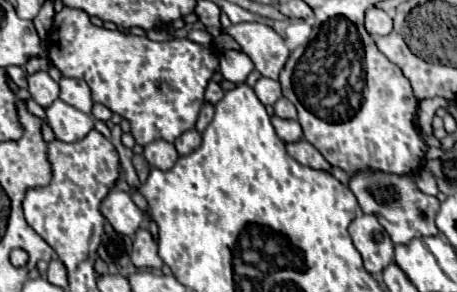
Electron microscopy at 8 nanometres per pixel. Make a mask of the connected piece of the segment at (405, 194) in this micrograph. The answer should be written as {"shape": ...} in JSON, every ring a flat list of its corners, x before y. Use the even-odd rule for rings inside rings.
{"shape":[[357,171,349,173,349,189,359,201,363,213,371,213,389,233,395,245,409,243,415,237,437,235,435,215,439,211,439,199,423,193,411,175,387,175,383,171]]}

